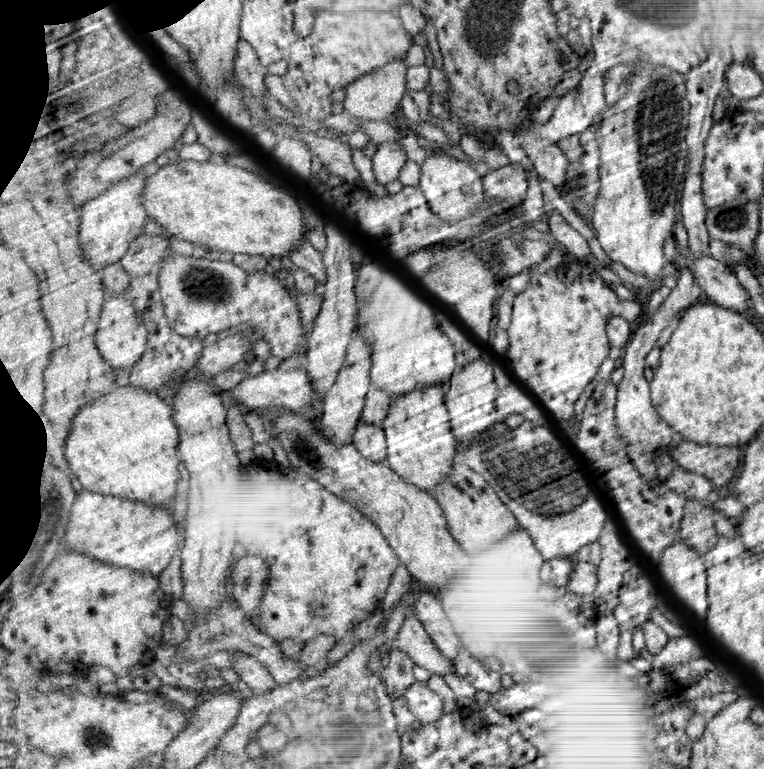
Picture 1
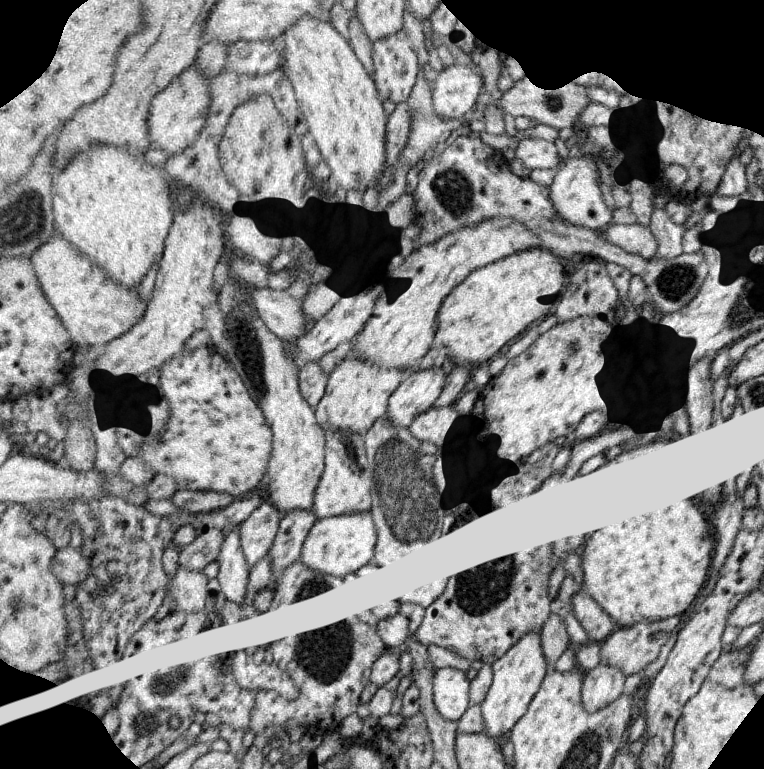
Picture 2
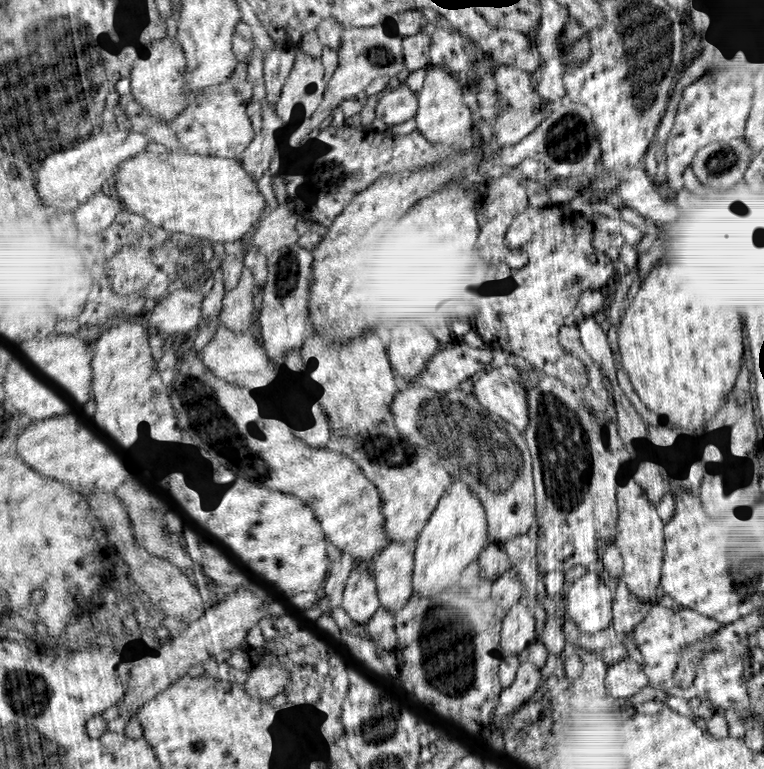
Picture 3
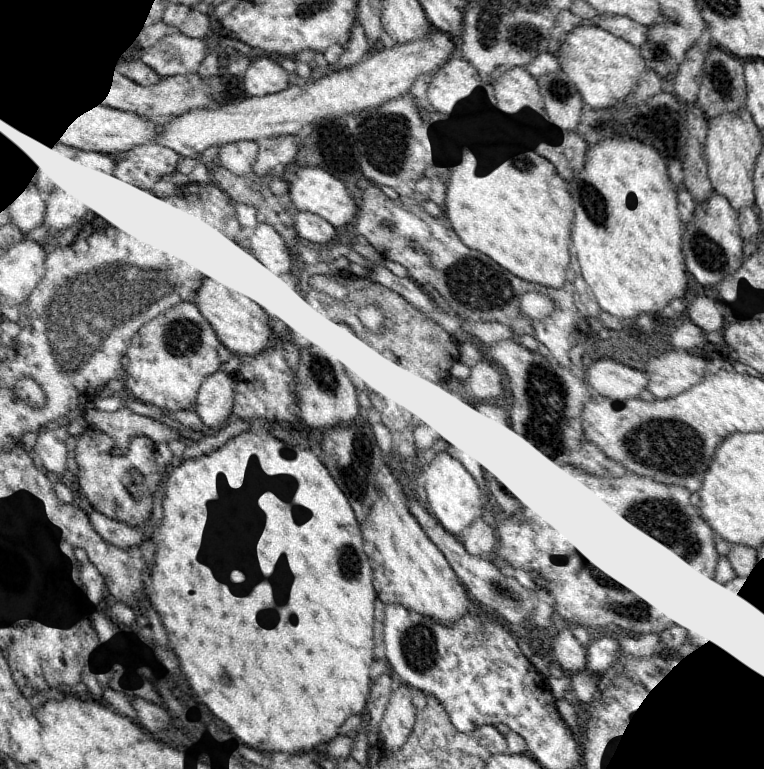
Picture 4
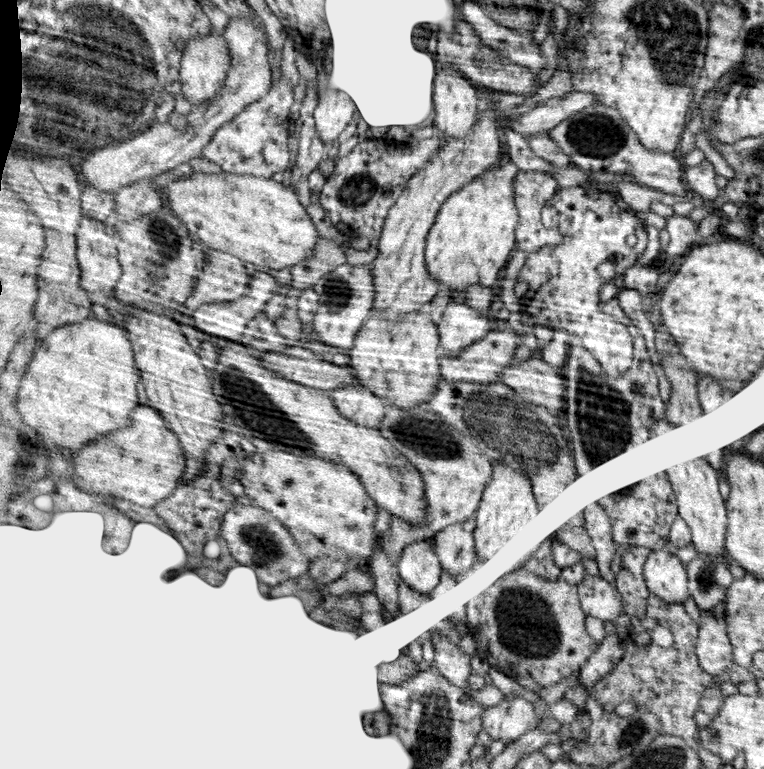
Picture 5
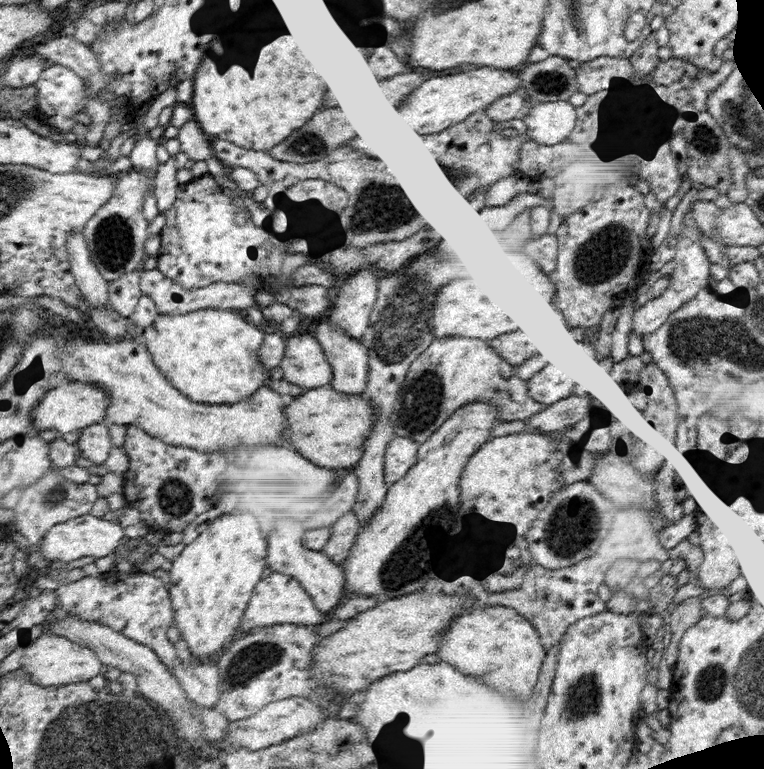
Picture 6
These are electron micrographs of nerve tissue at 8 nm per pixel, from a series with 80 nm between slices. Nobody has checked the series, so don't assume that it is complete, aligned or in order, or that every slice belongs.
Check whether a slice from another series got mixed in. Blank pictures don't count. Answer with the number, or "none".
4

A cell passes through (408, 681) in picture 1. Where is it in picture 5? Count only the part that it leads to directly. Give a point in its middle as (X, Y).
(383, 568)

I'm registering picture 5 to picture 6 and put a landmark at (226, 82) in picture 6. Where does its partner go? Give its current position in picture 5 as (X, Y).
(742, 274)

